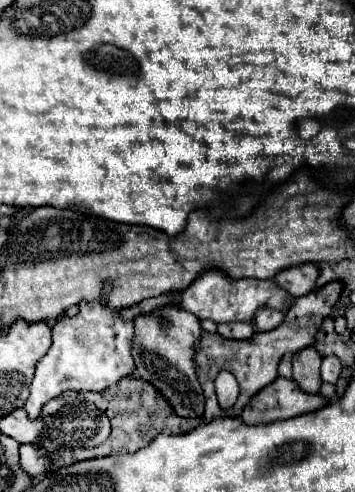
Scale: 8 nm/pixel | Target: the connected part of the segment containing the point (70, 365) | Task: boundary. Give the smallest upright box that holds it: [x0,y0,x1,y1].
[24,301,134,419]

